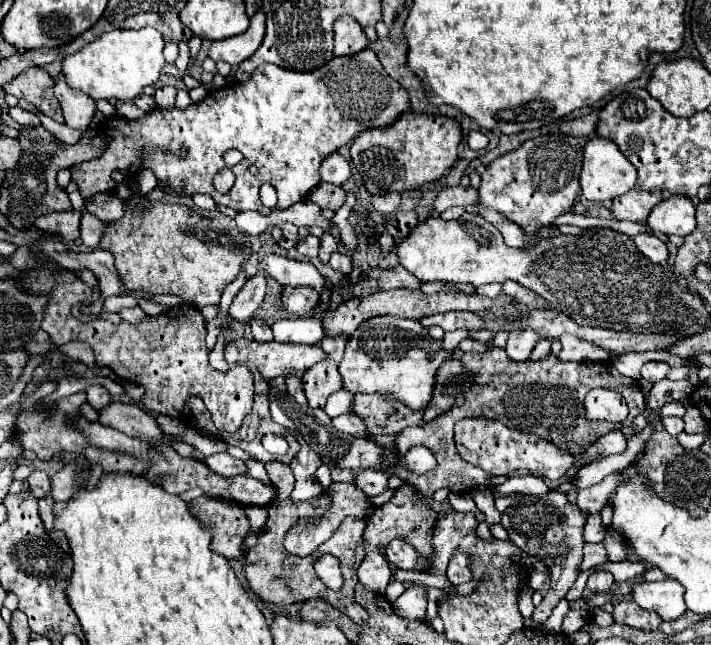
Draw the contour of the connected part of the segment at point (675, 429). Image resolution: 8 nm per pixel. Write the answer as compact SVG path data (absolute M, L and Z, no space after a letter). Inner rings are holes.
M666 416L664 418L664 426L672 436L678 436L684 430L684 420L678 416Z

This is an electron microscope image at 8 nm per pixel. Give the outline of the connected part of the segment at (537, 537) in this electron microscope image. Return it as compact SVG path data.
M548 490L544 496L522 496L502 514L502 526L508 530L510 540L526 554L534 554L534 546L554 544L554 550L550 548L540 550L540 556L544 558L552 576L550 576L550 588L544 594L542 604L532 614L532 620L538 626L542 626L548 620L552 608L566 596L568 588L574 584L578 576L578 564L582 562L582 546L584 546L584 538L582 538L584 524L586 524L586 514L580 512L576 504L570 504L566 494L558 490Z

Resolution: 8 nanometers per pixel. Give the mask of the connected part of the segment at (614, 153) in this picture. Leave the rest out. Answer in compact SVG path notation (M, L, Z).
M592 138L584 146L584 164L580 172L580 186L582 186L582 196L590 202L606 202L614 200L628 190L632 190L636 184L636 168L622 156L622 152L612 144L612 140L606 138Z

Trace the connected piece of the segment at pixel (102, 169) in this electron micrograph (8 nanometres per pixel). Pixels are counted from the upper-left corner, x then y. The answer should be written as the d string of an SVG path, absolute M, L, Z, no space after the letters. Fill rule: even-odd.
M370 48L360 50L356 56L336 56L326 66L312 70L312 72L294 72L286 68L278 68L274 64L260 64L248 82L244 84L228 84L224 88L216 88L208 92L208 96L188 106L188 110L178 108L154 108L146 118L126 120L120 116L112 116L102 124L102 132L108 140L102 158L82 162L72 166L72 178L80 186L82 198L90 198L96 192L114 192L116 184L112 180L114 170L128 170L138 172L142 168L152 168L160 182L168 182L170 190L176 194L210 194L214 202L224 204L232 210L254 210L260 214L270 214L272 210L284 210L300 200L320 184L320 164L330 152L340 150L348 142L352 142L360 132L370 128L390 126L400 114L410 110L408 92L386 74L380 60ZM236 148L244 154L244 160L234 166L236 184L228 194L218 194L212 186L212 178L218 170L226 168L224 152ZM182 150L188 154L184 156ZM250 166L256 166L256 174L250 172ZM264 182L270 182L278 192L278 202L274 208L266 208L260 202L258 190Z

